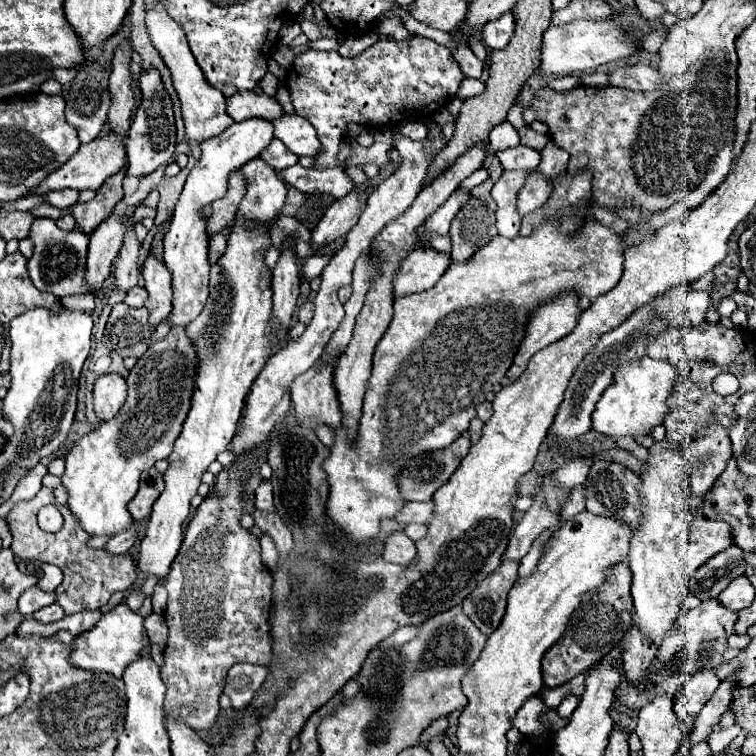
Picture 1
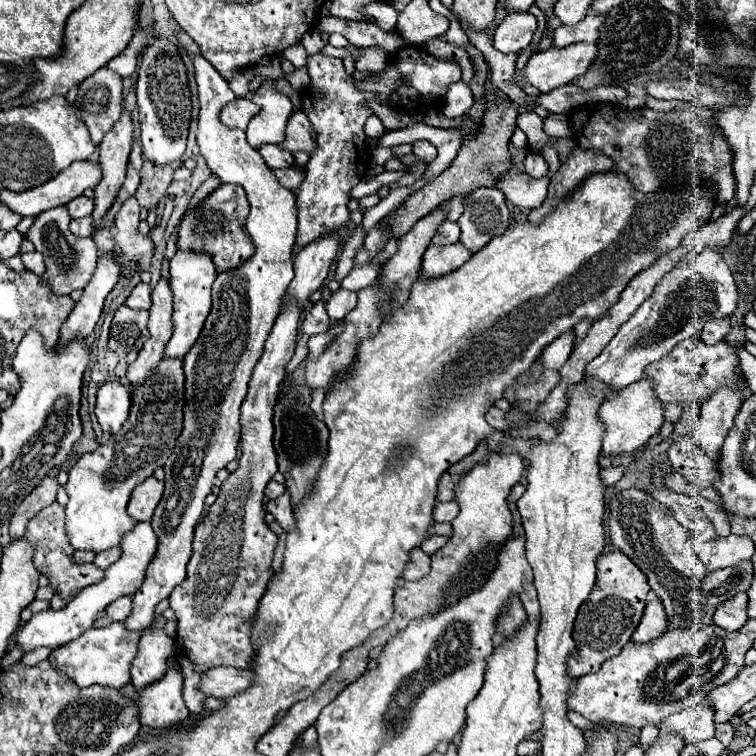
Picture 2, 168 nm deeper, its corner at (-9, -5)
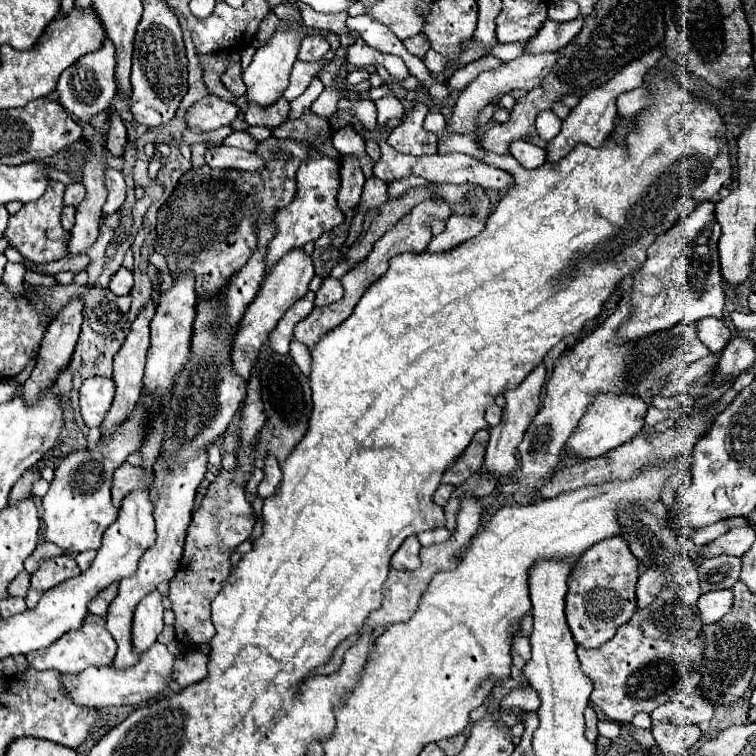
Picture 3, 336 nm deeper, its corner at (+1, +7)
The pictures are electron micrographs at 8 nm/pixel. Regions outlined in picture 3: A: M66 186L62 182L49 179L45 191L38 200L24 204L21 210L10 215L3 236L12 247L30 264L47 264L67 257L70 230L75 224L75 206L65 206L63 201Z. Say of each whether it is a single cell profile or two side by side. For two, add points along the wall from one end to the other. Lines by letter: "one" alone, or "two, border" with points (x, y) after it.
A: two, border (64, 205), (60, 213), (60, 222), (61, 226), (68, 233)

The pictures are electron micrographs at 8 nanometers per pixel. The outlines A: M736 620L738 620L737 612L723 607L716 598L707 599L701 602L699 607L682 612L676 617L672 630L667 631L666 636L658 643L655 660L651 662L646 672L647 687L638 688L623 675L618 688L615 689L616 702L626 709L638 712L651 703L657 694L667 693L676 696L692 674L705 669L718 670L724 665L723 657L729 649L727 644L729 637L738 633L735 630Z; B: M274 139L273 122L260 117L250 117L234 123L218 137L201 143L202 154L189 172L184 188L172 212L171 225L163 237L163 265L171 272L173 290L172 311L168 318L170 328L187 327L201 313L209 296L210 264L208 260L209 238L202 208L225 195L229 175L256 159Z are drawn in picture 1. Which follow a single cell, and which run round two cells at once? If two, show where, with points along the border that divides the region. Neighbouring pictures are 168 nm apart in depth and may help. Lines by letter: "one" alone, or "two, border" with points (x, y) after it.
A: one
B: one

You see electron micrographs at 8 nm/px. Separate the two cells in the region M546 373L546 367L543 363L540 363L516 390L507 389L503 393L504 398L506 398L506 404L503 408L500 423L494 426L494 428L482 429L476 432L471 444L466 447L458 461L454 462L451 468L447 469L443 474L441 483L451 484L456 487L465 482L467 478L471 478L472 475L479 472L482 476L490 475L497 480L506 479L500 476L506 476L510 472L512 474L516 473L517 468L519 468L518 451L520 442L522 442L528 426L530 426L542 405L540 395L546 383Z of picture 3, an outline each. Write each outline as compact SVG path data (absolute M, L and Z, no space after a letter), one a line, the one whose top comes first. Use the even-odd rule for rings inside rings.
M540 363L516 390L507 389L507 391L503 393L504 398L506 398L506 404L503 408L500 423L494 426L494 428L489 429L490 439L486 447L484 463L480 471L482 476L490 475L497 480L502 480L506 478L501 478L500 476L506 476L506 474L510 474L510 472L512 472L512 474L516 473L517 468L519 468L518 451L520 442L522 442L528 426L530 426L542 405L540 395L546 383L546 373L546 367L543 363Z
M482 429L476 432L473 440L464 453L461 454L457 462L447 469L441 478L441 483L459 486L471 478L475 473L479 473L484 463L486 447L490 439L489 429Z

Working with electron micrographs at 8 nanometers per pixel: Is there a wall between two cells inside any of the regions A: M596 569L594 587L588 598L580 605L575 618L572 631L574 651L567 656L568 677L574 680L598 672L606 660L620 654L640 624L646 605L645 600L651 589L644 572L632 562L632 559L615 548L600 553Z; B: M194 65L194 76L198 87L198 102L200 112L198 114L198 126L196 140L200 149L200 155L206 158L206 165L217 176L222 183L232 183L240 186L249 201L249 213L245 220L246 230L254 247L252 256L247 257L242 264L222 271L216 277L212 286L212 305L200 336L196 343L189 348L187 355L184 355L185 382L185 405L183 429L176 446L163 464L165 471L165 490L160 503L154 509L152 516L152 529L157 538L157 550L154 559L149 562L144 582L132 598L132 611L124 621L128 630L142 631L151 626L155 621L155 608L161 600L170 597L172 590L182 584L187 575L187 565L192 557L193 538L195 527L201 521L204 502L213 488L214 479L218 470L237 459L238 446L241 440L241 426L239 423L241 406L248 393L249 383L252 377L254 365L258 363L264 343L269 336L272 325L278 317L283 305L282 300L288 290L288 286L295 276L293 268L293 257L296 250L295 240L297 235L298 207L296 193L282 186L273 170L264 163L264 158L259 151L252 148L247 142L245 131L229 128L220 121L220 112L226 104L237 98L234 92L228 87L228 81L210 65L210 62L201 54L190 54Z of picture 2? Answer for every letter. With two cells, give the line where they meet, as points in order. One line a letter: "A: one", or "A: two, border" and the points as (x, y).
A: one
B: one

